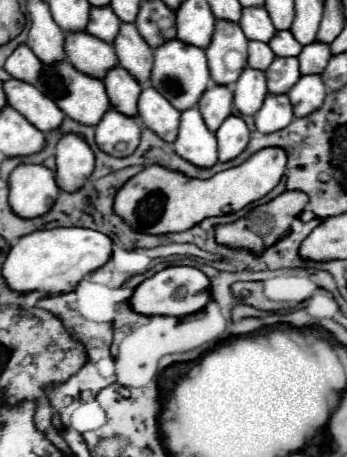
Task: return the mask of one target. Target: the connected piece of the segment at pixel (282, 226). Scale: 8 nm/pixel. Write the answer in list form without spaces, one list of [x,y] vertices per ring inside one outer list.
[[[284,191],[276,199],[252,209],[248,213],[250,217],[242,217],[242,219],[238,219],[234,223],[228,223],[228,225],[218,225],[216,227],[216,243],[232,247],[232,249],[254,251],[254,255],[262,255],[262,251],[266,251],[266,247],[272,247],[274,243],[278,243],[278,239],[284,239],[290,233],[292,219],[302,213],[306,203],[308,203],[306,193],[302,193],[302,191]]]

